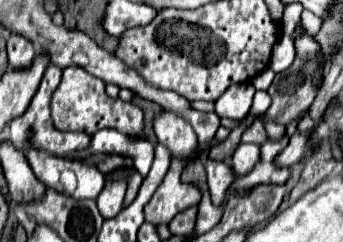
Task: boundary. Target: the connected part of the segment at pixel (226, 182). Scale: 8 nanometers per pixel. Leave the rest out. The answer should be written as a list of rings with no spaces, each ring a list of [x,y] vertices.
[[[205,150],[199,156],[199,160],[205,164],[205,170],[207,170],[207,184],[209,184],[209,192],[211,192],[211,202],[213,202],[213,206],[223,206],[225,192],[227,192],[227,188],[231,186],[231,182],[235,178],[233,178],[233,174],[229,170],[229,164],[209,160],[207,152],[209,150]]]

